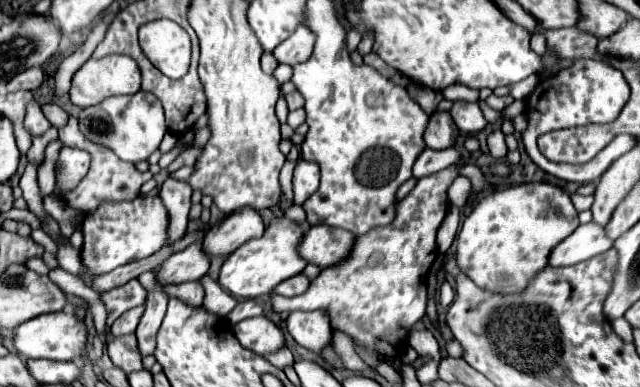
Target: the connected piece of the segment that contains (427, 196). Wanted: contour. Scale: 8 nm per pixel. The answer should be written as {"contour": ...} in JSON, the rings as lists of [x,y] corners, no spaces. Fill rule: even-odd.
{"contour":[[[452,166],[420,178],[408,196],[396,204],[392,224],[356,236],[348,256],[320,270],[304,294],[294,298],[272,294],[272,308],[276,312],[326,308],[332,318],[332,330],[348,334],[356,348],[362,346],[388,360],[402,356],[410,330],[426,314],[426,276],[438,256],[436,230],[448,212],[446,190],[456,176],[458,166]]]}

